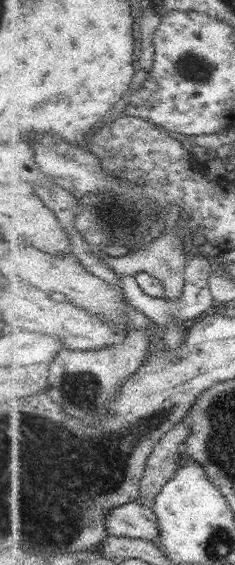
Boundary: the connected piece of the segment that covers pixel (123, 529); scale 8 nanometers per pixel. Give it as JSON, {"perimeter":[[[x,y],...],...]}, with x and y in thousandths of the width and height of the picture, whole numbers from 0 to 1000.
{"perimeter":[[[583,887],[485,901],[460,915],[460,935],[472,945],[502,947],[506,950],[609,952],[677,961],[689,952],[681,924],[655,899]]]}

